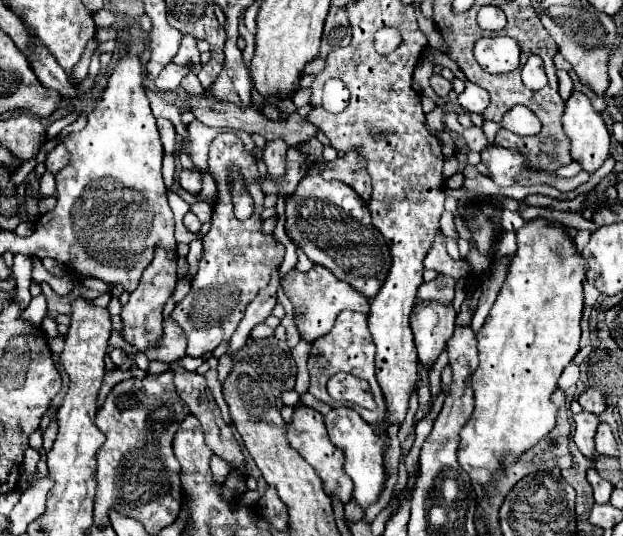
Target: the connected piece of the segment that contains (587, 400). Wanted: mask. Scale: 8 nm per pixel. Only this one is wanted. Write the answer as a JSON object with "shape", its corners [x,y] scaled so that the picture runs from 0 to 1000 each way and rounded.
{"shape":[[[941,726],[937,733],[931,733],[928,748],[931,748],[934,763],[941,763],[941,767],[947,767],[953,774],[963,774],[973,763],[973,748],[970,748],[966,733],[957,729],[957,726]]]}

